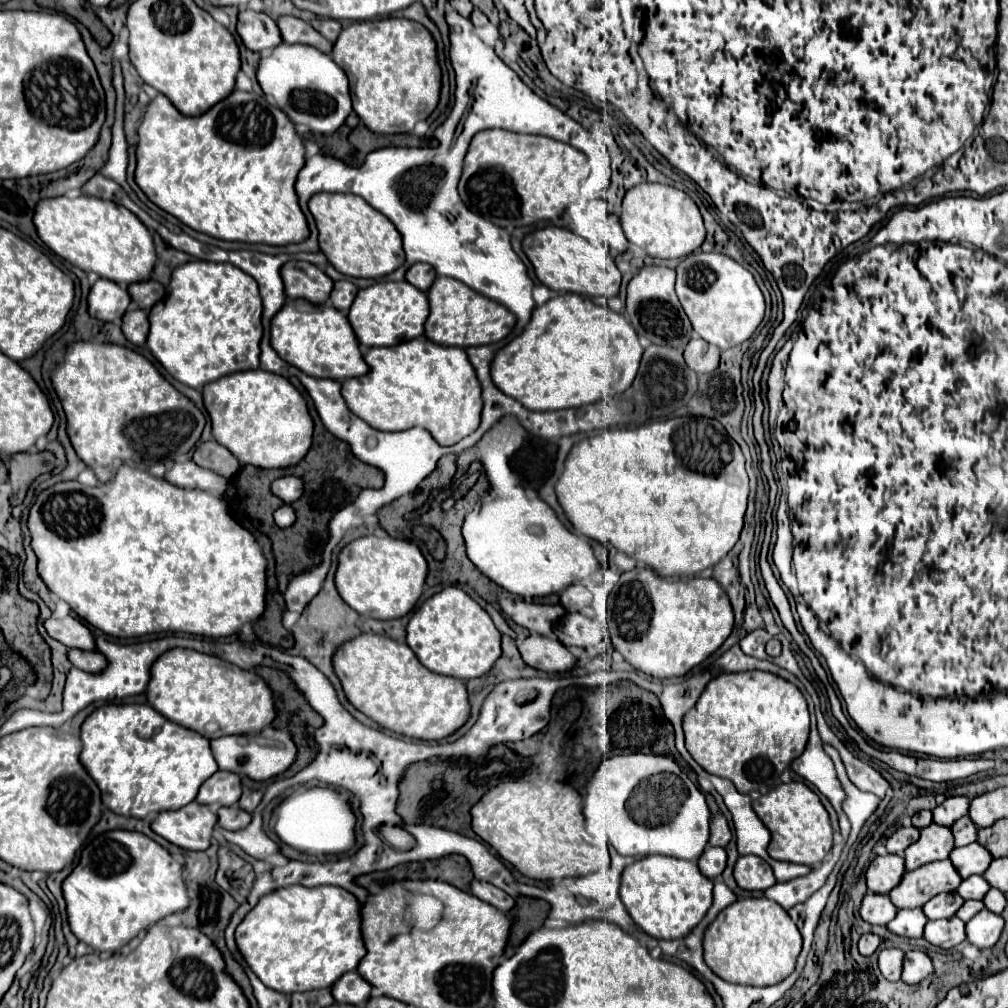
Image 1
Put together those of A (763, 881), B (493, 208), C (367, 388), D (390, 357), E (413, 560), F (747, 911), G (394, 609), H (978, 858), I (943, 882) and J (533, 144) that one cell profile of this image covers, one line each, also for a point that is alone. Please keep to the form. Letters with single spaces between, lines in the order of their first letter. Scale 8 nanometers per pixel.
A
B J
C D
E G
F
H
I

